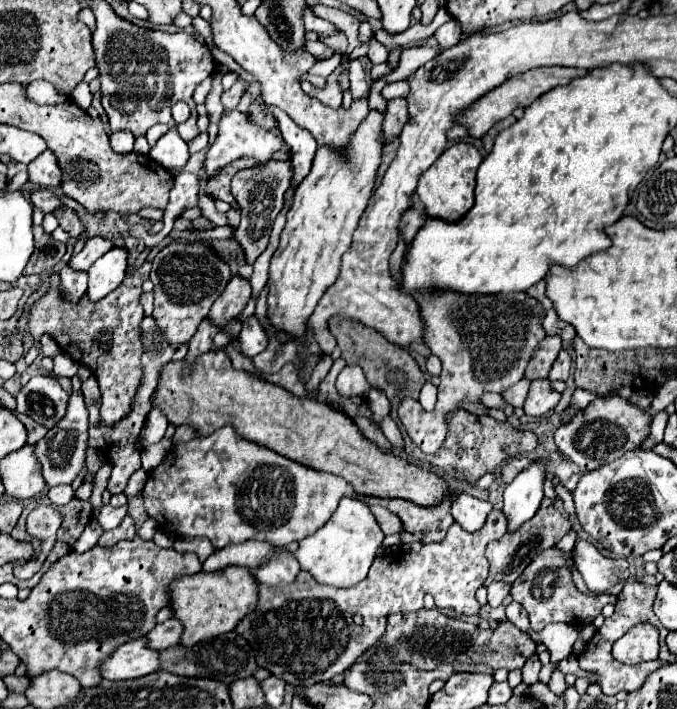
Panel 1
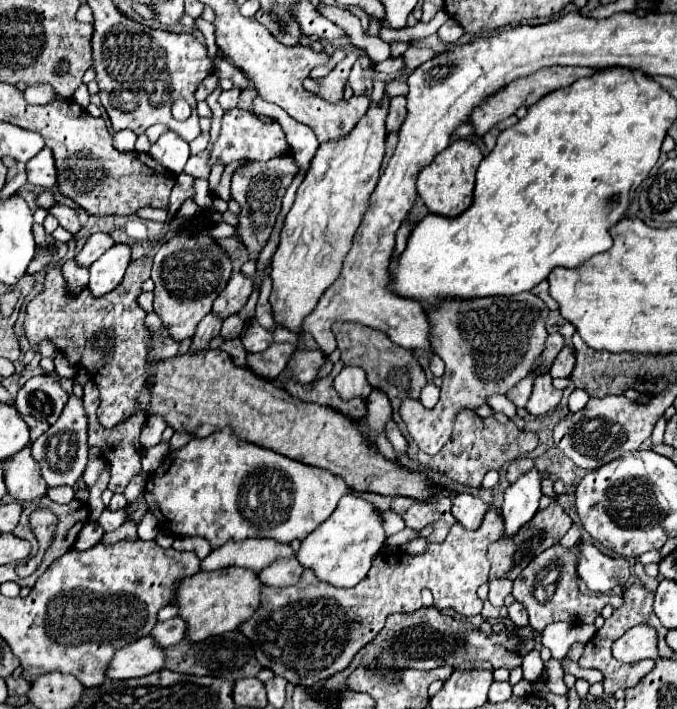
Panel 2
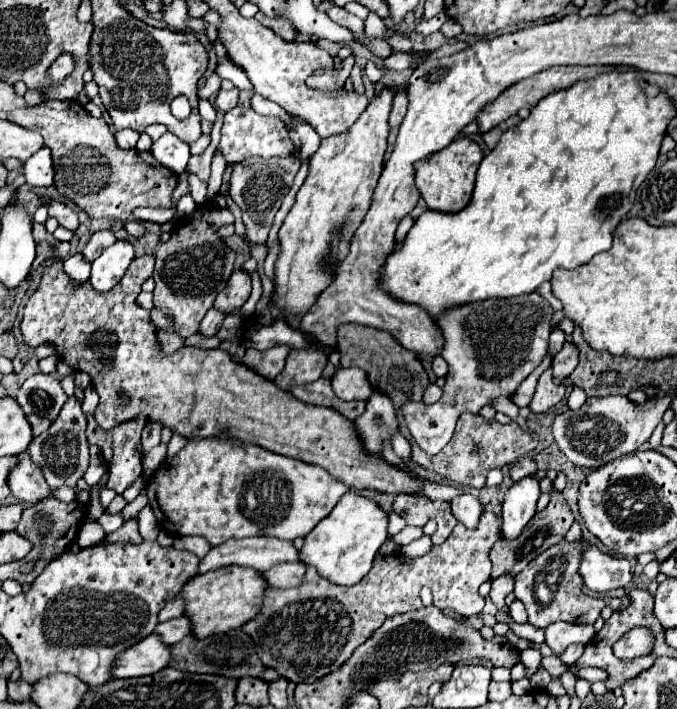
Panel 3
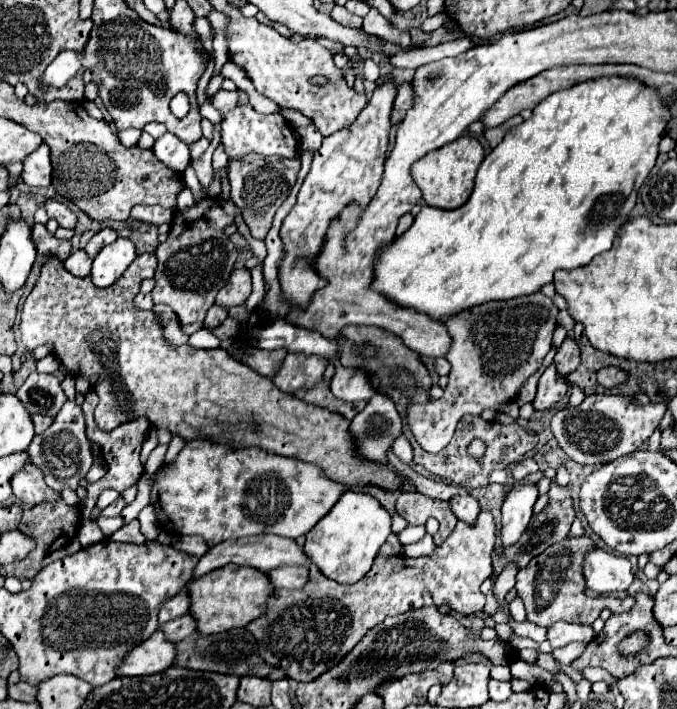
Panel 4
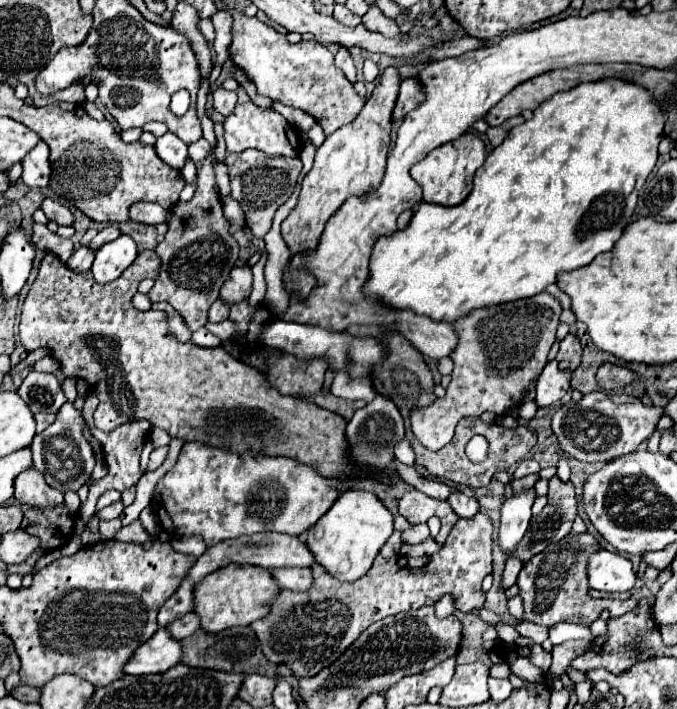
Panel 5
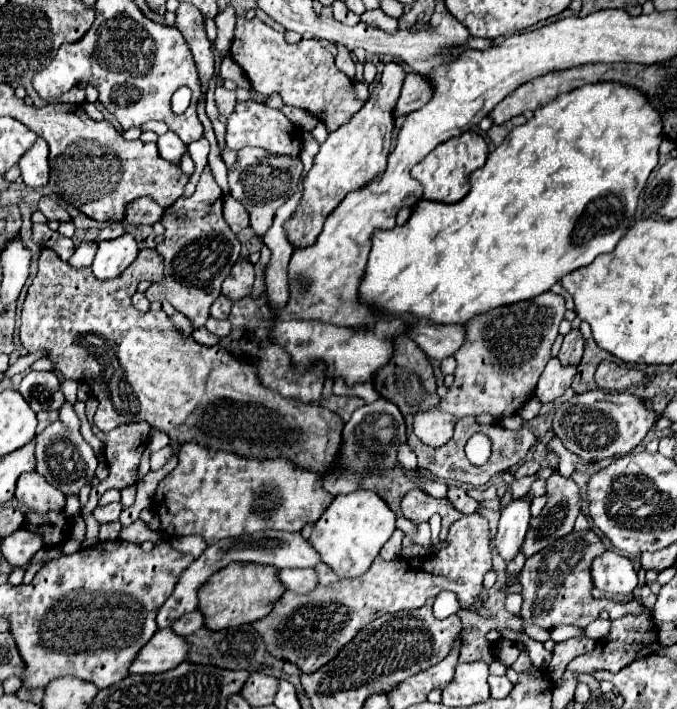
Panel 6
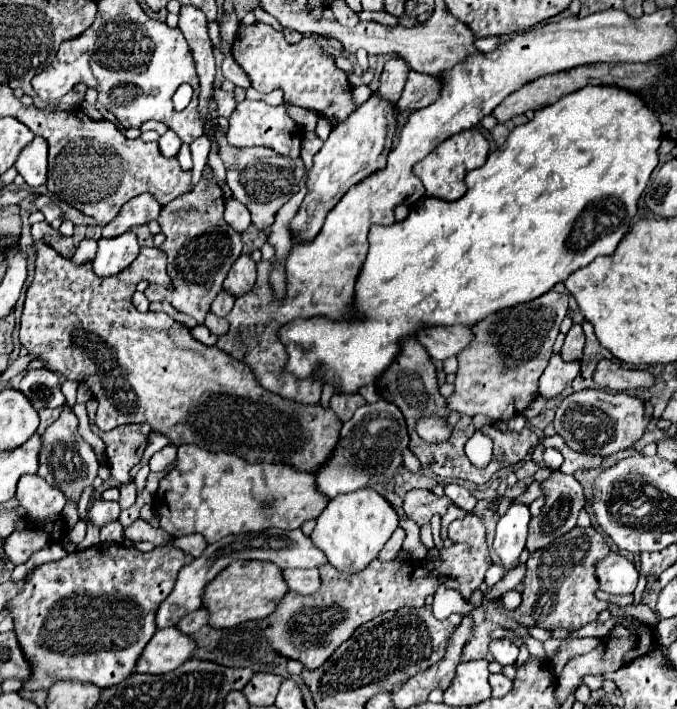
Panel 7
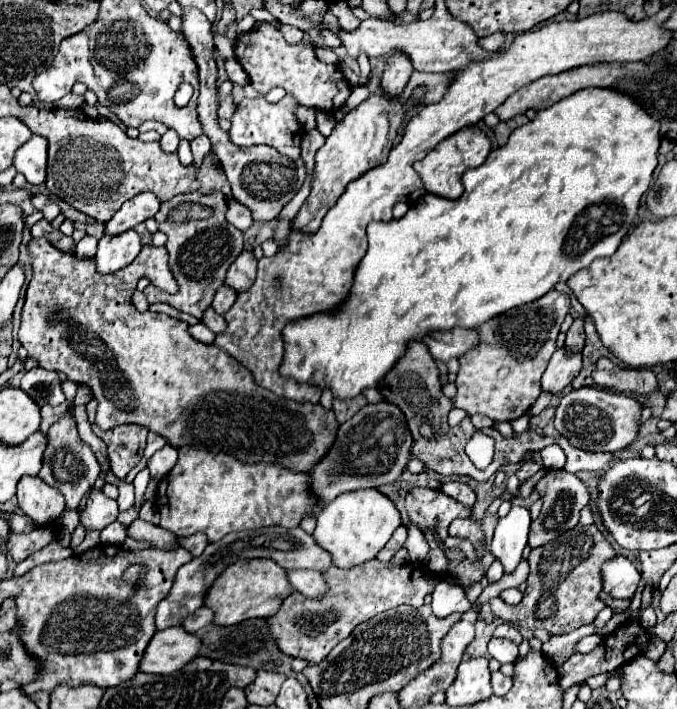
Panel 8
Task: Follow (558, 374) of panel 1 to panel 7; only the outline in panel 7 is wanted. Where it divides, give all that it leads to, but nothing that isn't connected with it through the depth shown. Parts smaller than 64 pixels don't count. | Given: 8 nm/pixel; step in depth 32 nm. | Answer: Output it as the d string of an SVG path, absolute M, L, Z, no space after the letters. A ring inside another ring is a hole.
M576 324L576 326L572 326L572 330L566 334L566 340L564 340L564 346L562 346L562 350L560 350L560 356L562 356L562 360L566 360L566 362L580 360L580 358L582 358L582 350L584 350L584 332L582 332L582 326Z

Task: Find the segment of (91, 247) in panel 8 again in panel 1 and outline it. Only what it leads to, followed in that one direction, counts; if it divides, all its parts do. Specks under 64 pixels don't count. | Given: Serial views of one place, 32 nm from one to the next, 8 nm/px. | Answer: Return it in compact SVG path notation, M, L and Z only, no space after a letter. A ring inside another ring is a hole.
M64 266L60 270L60 290L62 290L62 298L70 304L78 304L82 294L86 292L86 282L88 276L86 272L76 272L70 266Z

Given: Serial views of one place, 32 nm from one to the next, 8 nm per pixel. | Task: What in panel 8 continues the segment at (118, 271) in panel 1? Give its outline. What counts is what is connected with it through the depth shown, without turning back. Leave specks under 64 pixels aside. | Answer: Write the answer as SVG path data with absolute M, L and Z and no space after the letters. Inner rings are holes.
M126 230L118 236L102 236L94 258L98 274L114 274L122 270L138 256L140 248L140 236L134 230Z

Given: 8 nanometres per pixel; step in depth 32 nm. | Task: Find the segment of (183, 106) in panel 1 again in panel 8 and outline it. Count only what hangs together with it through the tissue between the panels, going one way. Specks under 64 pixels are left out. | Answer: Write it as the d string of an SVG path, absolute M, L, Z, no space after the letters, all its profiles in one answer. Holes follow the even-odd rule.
M182 83L179 86L173 100L178 107L183 107L189 102L192 95L193 95L192 86L188 83Z

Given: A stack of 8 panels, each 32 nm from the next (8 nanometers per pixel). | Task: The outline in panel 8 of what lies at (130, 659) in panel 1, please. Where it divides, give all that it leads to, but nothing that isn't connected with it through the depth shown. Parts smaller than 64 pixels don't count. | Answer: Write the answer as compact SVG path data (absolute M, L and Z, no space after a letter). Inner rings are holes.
M174 626L170 630L158 630L150 640L150 646L146 646L140 672L172 674L196 658L198 650L200 640L194 634L188 634L184 628Z

